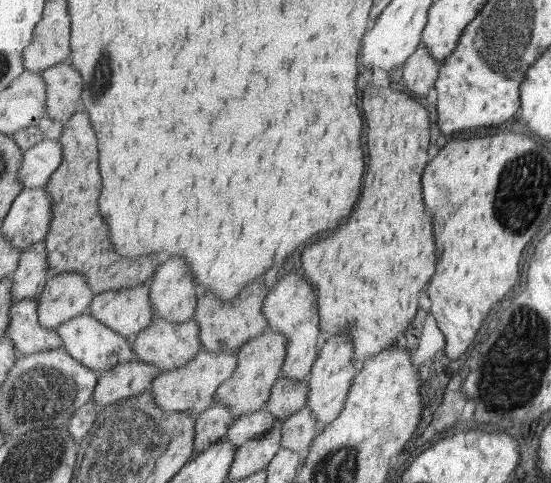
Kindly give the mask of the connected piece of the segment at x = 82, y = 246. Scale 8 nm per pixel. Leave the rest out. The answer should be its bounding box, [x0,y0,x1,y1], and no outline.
[46,109,162,295]

